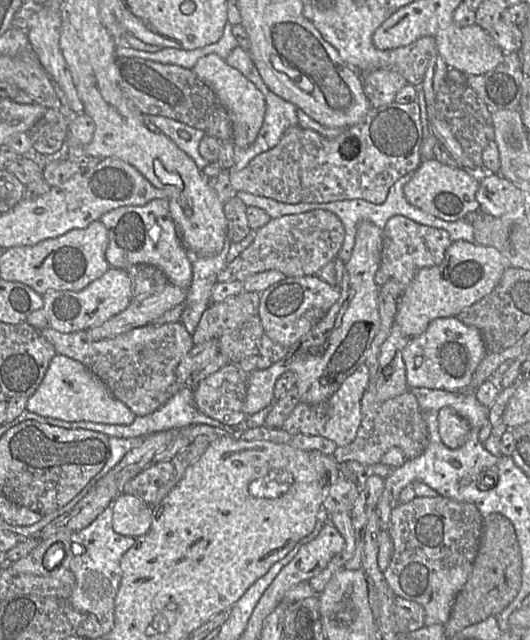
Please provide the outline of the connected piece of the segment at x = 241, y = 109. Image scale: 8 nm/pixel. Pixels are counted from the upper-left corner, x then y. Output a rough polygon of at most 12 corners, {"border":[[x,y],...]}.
{"border":[[217,54],[192,70],[233,125],[232,142],[254,143],[263,93]]}

